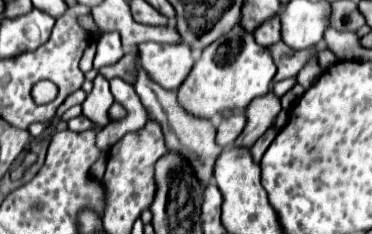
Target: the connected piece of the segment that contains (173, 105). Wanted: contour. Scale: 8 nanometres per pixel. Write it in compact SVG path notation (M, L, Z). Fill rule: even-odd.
M140 62L136 64L136 70L138 70L138 74L136 74L134 90L140 96L144 108L148 110L148 116L160 124L160 128L164 132L164 138L166 138L166 146L172 148L172 150L182 152L182 156L190 160L190 164L192 164L196 176L200 178L200 182L206 184L212 176L214 162L222 152L222 148L214 142L214 134L216 134L214 124L208 118L198 118L198 116L192 116L190 112L184 112L184 108L180 108L180 102L176 100L176 90L166 90L160 84L156 84L146 74L146 70L142 68Z

